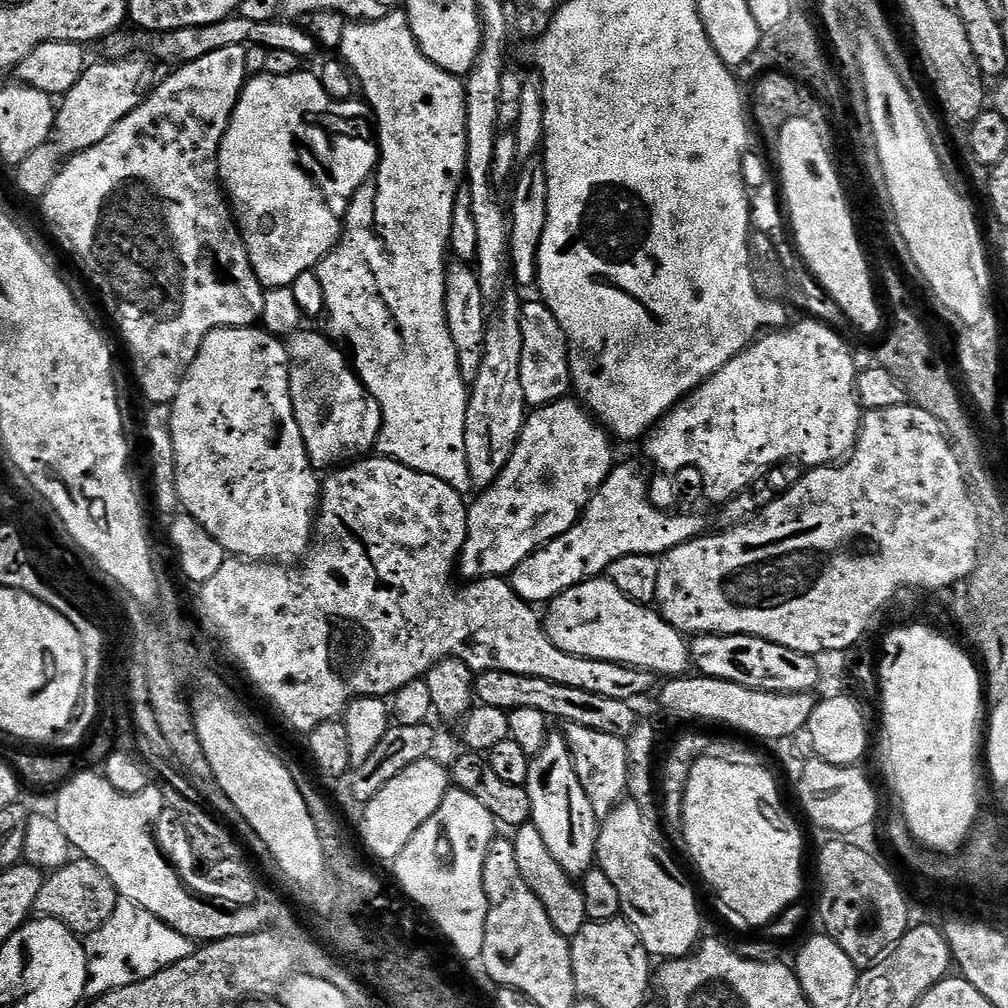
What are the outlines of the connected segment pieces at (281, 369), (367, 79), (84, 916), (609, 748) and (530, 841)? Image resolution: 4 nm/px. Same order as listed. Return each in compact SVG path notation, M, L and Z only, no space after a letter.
M263 327L219 328L204 336L202 346L196 352L194 362L188 368L176 399L172 401L172 437L174 438L174 462L176 463L176 499L179 507L189 516L193 516L224 548L232 558L243 558L253 562L279 562L285 566L293 562L303 561L310 551L314 539L314 521L320 503L321 481L317 469L313 468L306 454L306 446L302 438L302 430L298 430L298 422L292 405L290 394L290 361L285 341L278 336L265 332Z
M388 10L382 18L377 20L366 20L363 22L352 22L345 27L342 34L342 42L338 49L339 55L342 57L345 64L348 65L349 72L352 73L355 83L364 91L364 96L368 99L368 104L372 107L372 112L376 115L376 124L374 120L374 128L378 133L378 143L380 146L380 160L376 163L376 171L373 172L370 177L360 189L354 194L354 198L350 202L348 207L348 213L344 215L344 231L340 234L340 240L337 242L335 248L331 252L326 253L324 257L320 259L320 263L316 265L314 271L318 282L322 282L322 294L326 294L326 306L324 307L324 316L326 321L328 320L328 328L326 327L326 335L345 356L348 357L353 368L356 369L356 374L359 376L360 381L364 383L364 389L368 391L369 396L375 398L380 404L384 414L384 421L380 424L380 436L376 439L375 451L382 456L388 456L391 460L396 460L400 464L410 466L410 470L418 470L422 474L432 474L434 478L442 478L442 482L446 482L446 486L454 486L454 490L461 494L468 494L468 491L473 491L474 485L470 478L470 466L466 462L466 410L468 409L468 394L470 391L469 385L462 378L460 373L460 367L458 366L458 350L454 350L454 338L450 338L450 326L446 326L446 274L448 273L448 264L446 261L450 256L450 245L448 239L450 238L450 230L452 229L452 223L454 222L454 202L456 201L456 195L458 190L462 187L466 180L466 98L464 97L464 85L465 81L458 76L452 76L446 70L442 70L434 62L430 62L430 58L426 58L426 54L420 48L420 43L414 38L412 33L412 27L408 21L407 11L404 10Z
M72 858L45 879L38 891L35 911L41 917L62 922L77 936L87 938L114 914L117 903L116 888L100 868L86 859Z
M564 724L562 735L568 743L578 782L582 782L586 798L590 798L590 806L594 806L594 814L598 818L608 818L629 795L628 745L625 737L602 734L602 730L590 730L590 726L577 724Z
M530 822L515 829L514 843L522 878L526 878L526 882L530 886L530 890L534 890L538 902L542 902L550 922L554 922L554 930L558 930L558 934L569 938L576 936L578 930L582 930L582 926L589 923L586 902L580 893L579 883L569 876L566 870L562 870L562 866L558 866L558 861L554 859L554 854L550 854L546 842L542 842L542 834L538 834L538 830Z

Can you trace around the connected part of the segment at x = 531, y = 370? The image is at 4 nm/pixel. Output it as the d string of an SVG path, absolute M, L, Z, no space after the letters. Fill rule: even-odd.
M539 299L523 305L520 310L522 326L522 394L529 409L535 410L565 399L573 391L572 371L568 357L570 345L558 318Z

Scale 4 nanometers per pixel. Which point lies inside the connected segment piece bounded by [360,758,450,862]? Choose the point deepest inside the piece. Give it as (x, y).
(392, 817)

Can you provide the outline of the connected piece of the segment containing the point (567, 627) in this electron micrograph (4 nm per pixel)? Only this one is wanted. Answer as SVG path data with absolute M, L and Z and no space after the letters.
M607 578L584 580L578 586L558 594L547 605L546 611L542 616L544 632L550 638L550 642L554 642L554 646L558 646L558 650L566 654L625 664L643 672L650 672L658 678L679 678L689 671L690 644L685 633L670 626L670 622L661 618L659 611L626 598L626 594L622 594L622 590L618 590L618 586L614 586L614 582Z

